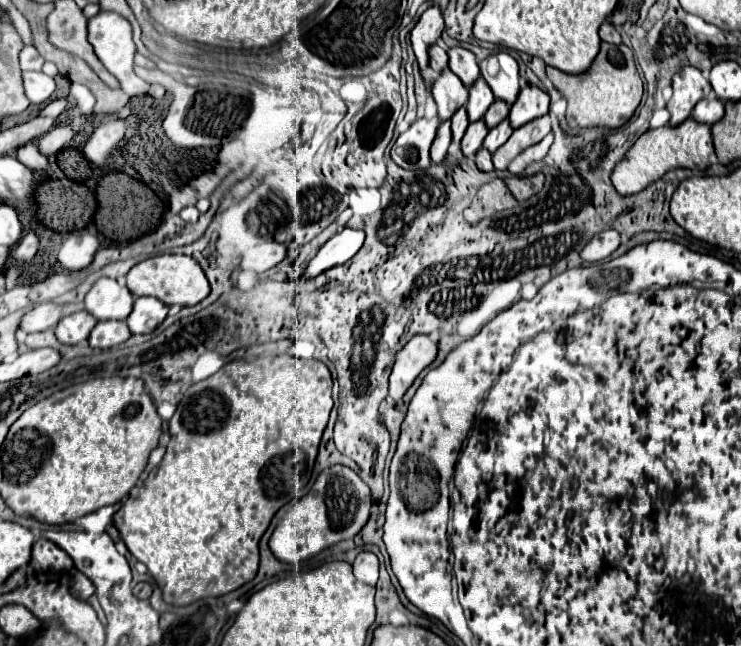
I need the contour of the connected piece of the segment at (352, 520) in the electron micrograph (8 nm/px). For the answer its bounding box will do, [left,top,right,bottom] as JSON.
[270,466,370,562]

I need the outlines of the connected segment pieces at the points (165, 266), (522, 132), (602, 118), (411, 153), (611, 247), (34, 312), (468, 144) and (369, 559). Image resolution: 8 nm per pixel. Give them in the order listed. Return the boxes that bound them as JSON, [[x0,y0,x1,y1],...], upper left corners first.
[[126,254,210,306],[492,114,550,170],[546,42,642,128],[390,118,438,170],[580,230,620,262],[18,304,60,334],[462,120,488,156],[354,552,378,586]]

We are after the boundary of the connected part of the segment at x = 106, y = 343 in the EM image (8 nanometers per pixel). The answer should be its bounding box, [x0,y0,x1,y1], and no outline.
[88,320,130,348]

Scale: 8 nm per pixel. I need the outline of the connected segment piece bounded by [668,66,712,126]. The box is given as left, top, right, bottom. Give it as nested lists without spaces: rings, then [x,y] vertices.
[[[684,66],[678,74],[674,74],[672,88],[674,88],[674,94],[668,102],[668,110],[672,114],[670,118],[672,126],[682,124],[690,116],[692,108],[704,98],[706,90],[708,92],[712,90],[710,82],[694,66]]]

